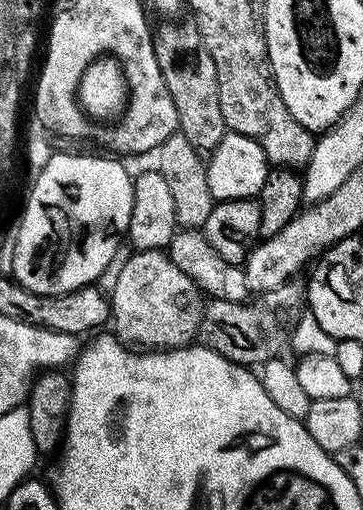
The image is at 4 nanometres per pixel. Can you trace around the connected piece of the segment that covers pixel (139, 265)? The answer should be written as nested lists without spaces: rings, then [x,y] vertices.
[[[164,251],[128,255],[118,285],[110,292],[111,326],[121,343],[132,349],[171,349],[189,346],[197,338],[202,291]]]

